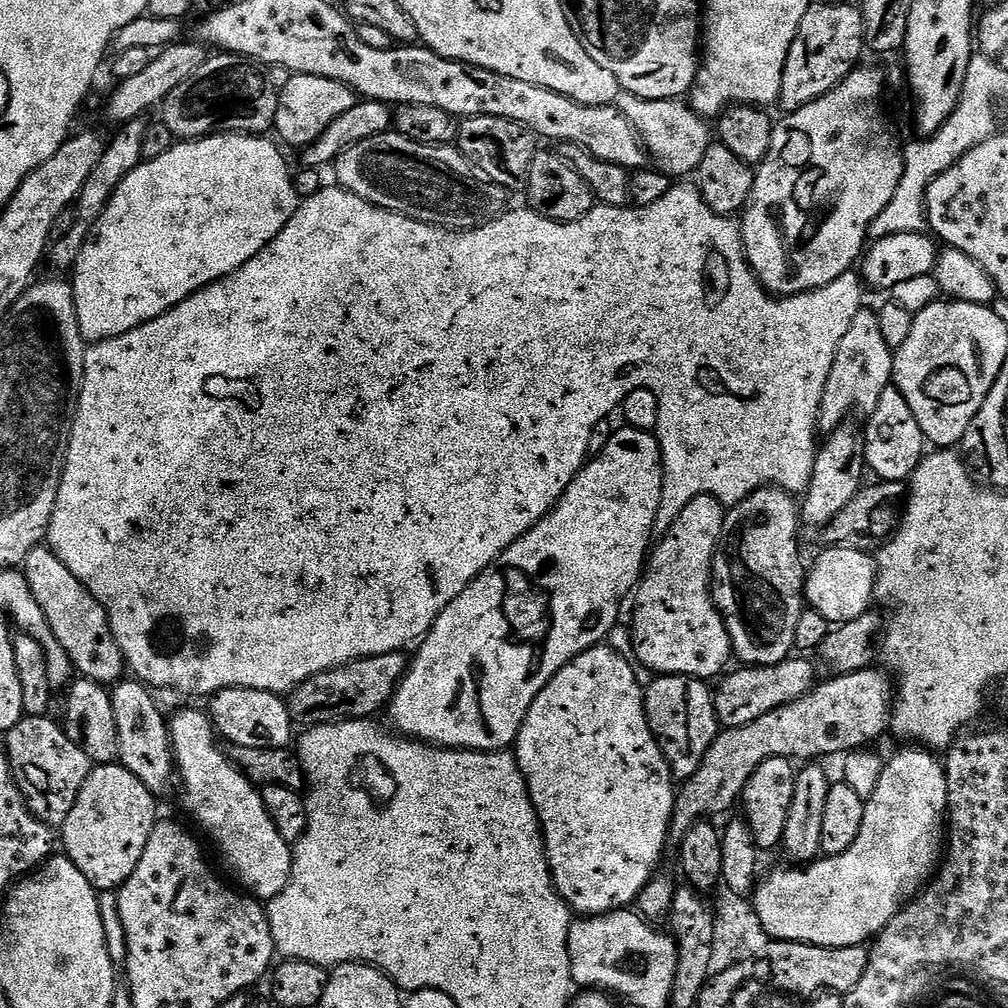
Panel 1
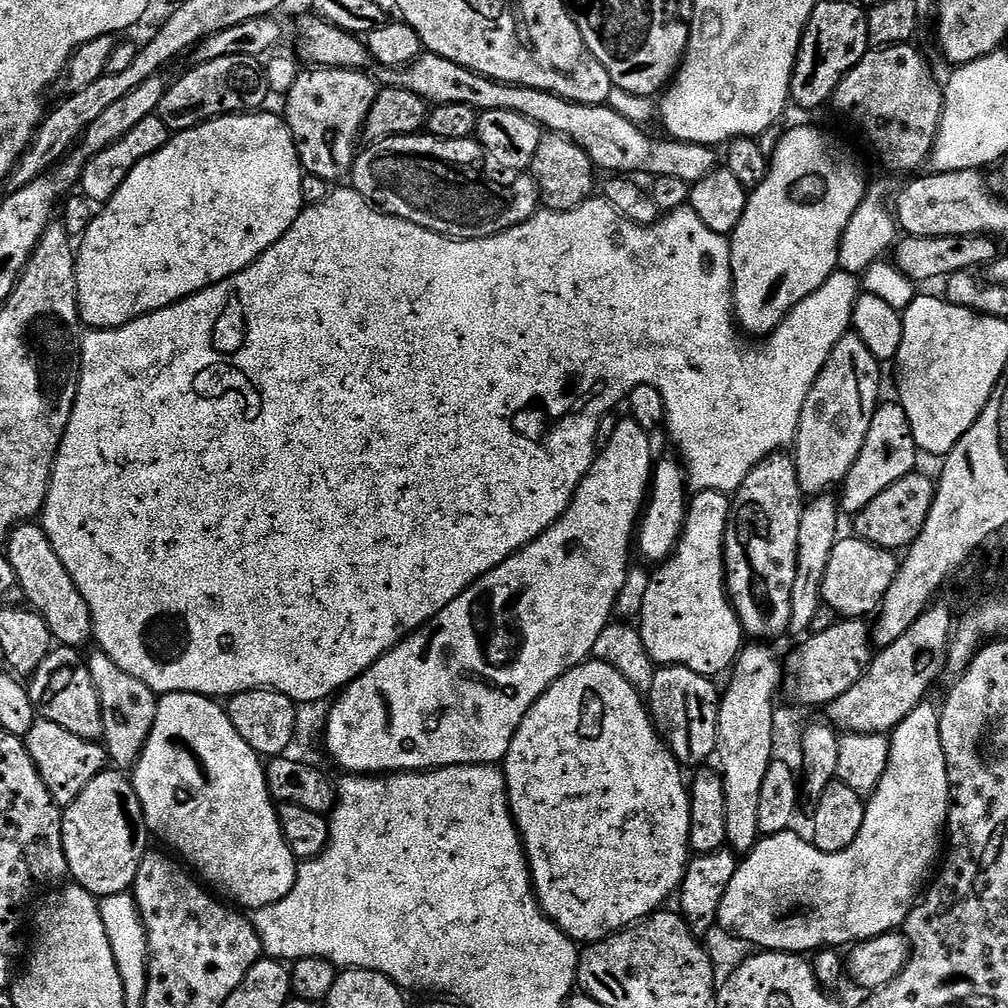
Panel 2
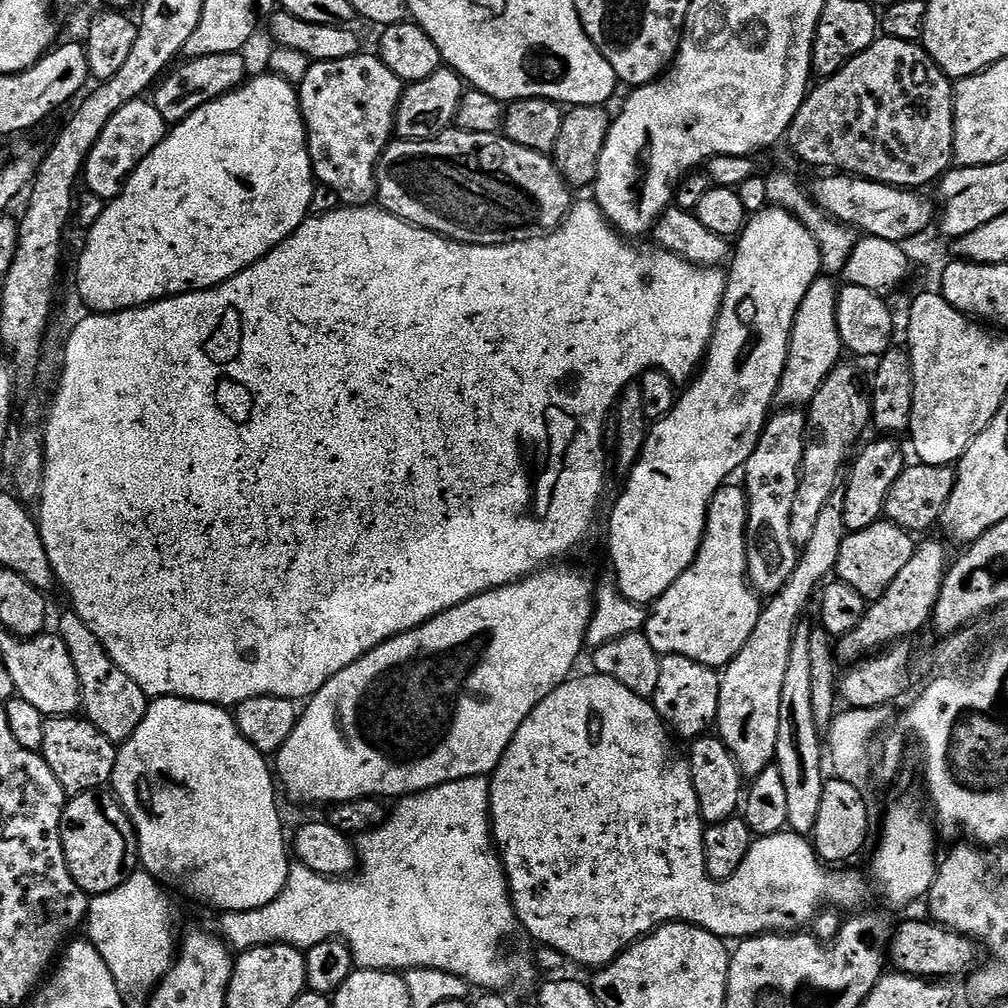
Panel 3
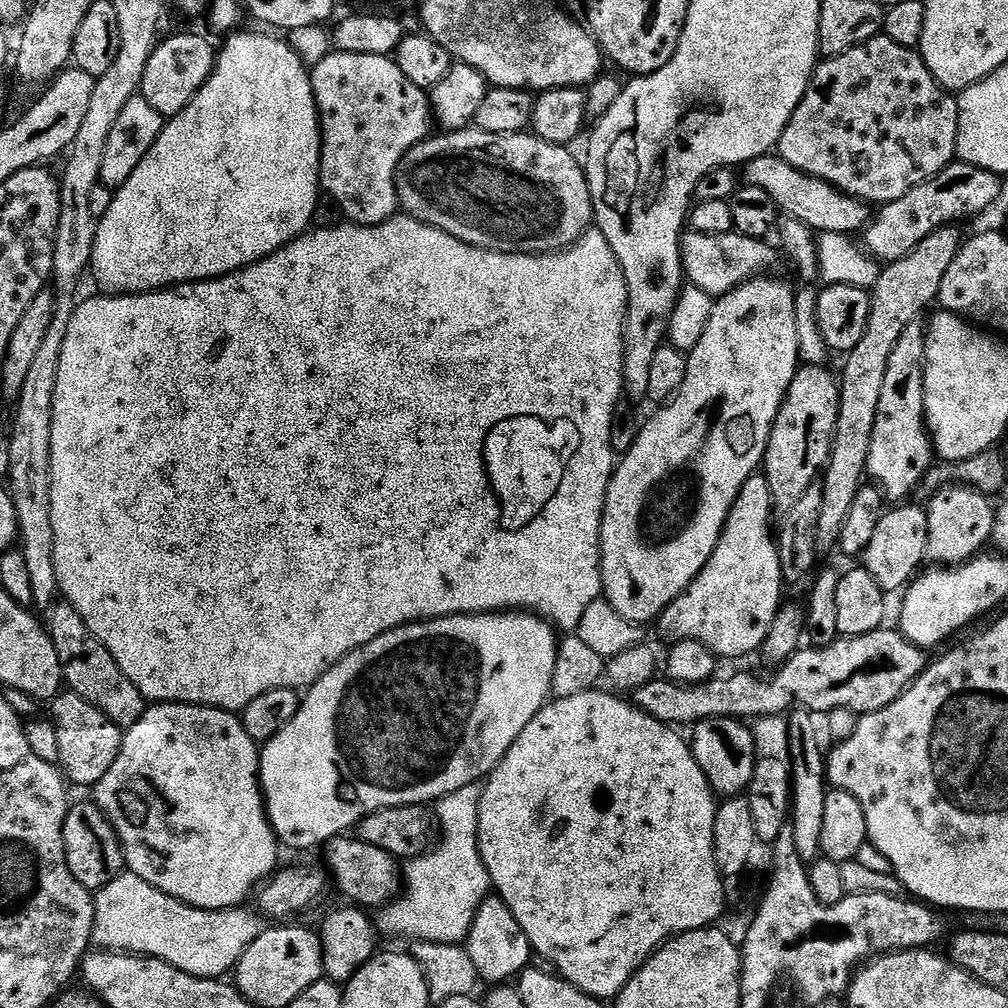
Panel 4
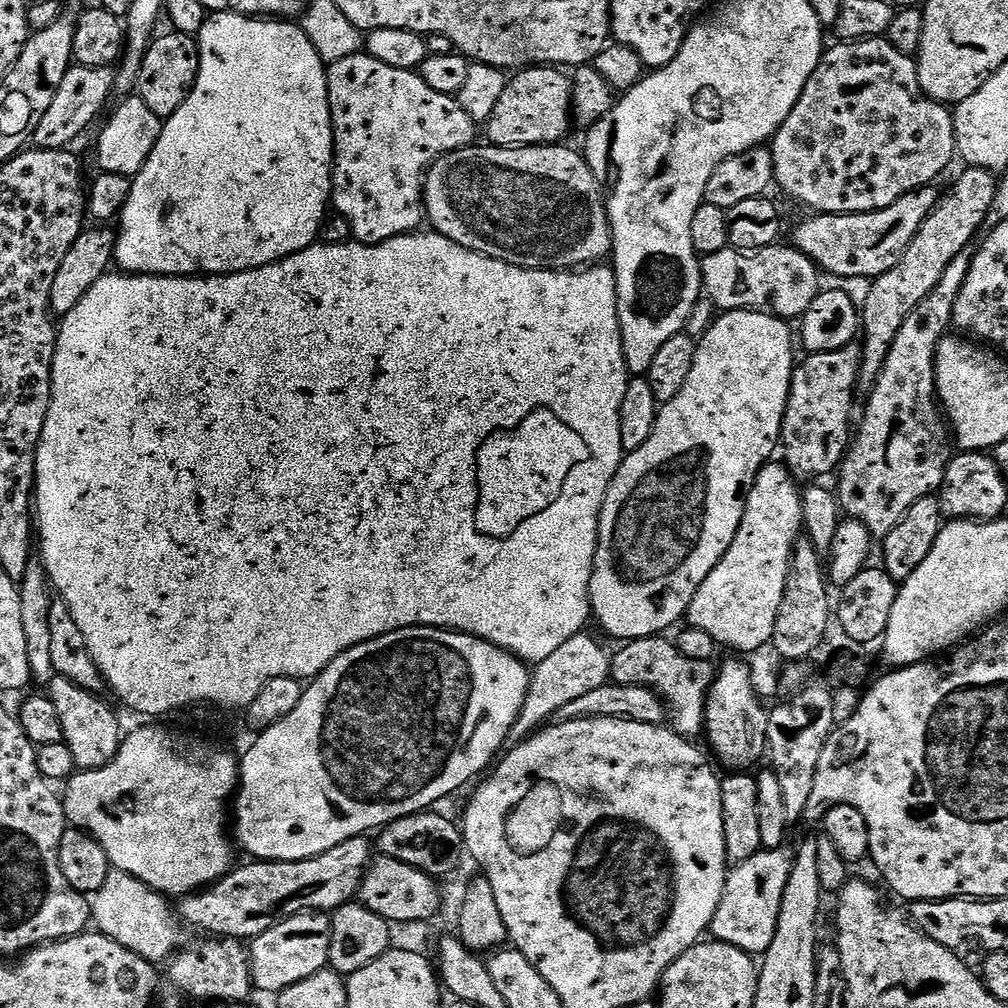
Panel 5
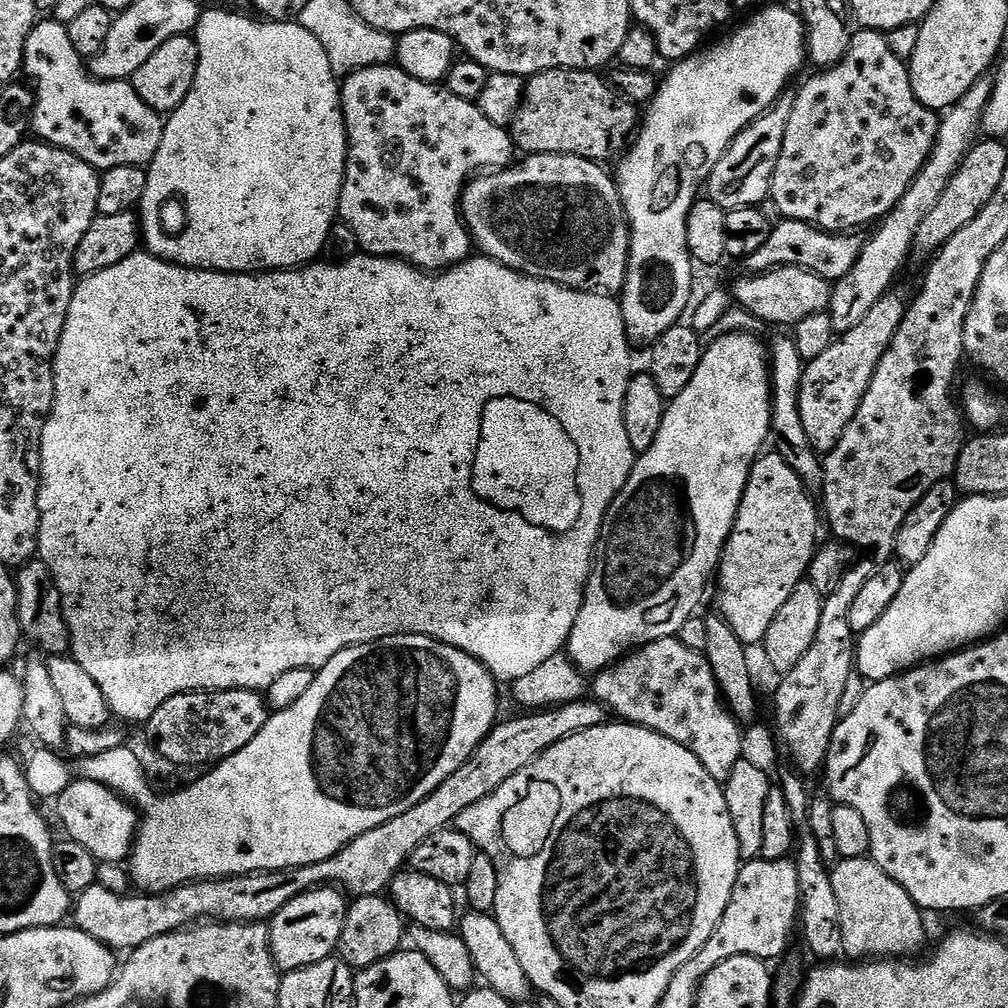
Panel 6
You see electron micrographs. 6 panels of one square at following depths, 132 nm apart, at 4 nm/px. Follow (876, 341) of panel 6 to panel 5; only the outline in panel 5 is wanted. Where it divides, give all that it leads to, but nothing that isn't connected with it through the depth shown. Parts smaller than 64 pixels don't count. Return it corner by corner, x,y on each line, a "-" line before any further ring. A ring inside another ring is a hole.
853,342
842,350
813,352
805,355
793,371
780,434
783,463
797,481
816,482
819,476
828,476
831,472
833,475
848,451
848,427
854,424
852,399
858,396
856,378
860,375
860,349
861,345

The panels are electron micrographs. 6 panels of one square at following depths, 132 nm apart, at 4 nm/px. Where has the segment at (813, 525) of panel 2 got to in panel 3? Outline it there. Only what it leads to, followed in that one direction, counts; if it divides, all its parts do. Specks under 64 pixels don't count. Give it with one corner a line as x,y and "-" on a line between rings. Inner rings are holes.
801,622
796,627
794,642
790,646
790,663
786,665
786,678
782,685
778,750
774,761
786,786
788,828
805,838
811,837
814,822
818,822
818,809
822,803
822,790
826,779
826,773
820,769
820,763
824,764
826,760
826,752
822,747
822,729
814,722
814,702
810,691
812,629
811,623

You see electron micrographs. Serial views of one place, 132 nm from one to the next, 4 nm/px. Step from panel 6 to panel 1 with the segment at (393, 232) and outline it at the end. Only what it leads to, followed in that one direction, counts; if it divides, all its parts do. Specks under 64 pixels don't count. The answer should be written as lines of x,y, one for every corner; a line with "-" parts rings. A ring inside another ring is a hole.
293,74
289,84
282,86
278,91
280,97
274,132
275,135
281,136
279,139
285,145
288,143
297,150
303,150
314,143
336,118
346,114
346,110
350,110
350,106
358,102
357,93
352,91
349,84
314,74

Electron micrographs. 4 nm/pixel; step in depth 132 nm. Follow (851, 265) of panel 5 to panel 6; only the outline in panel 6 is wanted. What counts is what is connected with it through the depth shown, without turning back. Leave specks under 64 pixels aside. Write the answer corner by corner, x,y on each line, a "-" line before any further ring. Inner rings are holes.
781,219
773,223
772,233
770,238
766,238
765,244
759,250
754,250
754,254
747,256
747,271
755,274
769,272
775,268
805,268
826,281
835,282
850,274
854,262
858,262
858,254
862,250
864,241
865,237
860,234
824,232
806,222

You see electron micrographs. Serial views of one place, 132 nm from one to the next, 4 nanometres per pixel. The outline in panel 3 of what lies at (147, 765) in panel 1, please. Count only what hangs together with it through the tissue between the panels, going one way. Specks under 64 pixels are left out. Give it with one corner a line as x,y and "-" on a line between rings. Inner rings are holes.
75,610
67,611
60,616
58,634
62,642
66,642
70,658
74,658
83,715
94,726
98,726
98,730
102,730
102,734
106,734
112,744
122,745
131,738
134,730
138,730
138,726
142,726
150,697
142,690
142,686
138,686
138,682
134,682
134,678
127,676
108,657
108,651
102,646
102,642
98,642
98,634
94,634
94,630
90,630
90,626
82,622
80,615

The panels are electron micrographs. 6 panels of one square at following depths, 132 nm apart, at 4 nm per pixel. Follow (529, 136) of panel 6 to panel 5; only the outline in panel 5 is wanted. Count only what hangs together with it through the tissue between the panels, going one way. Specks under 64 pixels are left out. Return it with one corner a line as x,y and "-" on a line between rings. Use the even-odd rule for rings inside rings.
529,66
521,68
509,79
502,99
494,106
486,125
489,145
497,148
537,148
540,144
564,144
567,141
568,127
573,127
572,85
569,73
556,66

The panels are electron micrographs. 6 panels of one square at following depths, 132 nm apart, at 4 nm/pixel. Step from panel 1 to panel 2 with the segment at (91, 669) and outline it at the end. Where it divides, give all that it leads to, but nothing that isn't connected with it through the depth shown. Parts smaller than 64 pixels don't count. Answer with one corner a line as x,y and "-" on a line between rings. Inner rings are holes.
36,522
19,524
9,534
6,547
19,591
24,591
25,598
29,600
25,601
40,613
46,626
50,626
53,641
65,648
83,649
83,644
93,639
90,606
86,606
86,598
82,598
78,586
74,586
58,554
54,554
54,546
50,546
50,538
43,527

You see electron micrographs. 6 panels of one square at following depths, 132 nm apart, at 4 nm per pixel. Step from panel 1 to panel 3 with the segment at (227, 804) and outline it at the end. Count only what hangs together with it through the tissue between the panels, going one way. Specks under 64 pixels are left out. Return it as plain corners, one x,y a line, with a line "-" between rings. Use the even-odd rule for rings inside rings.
161,696
153,699
148,705
142,726
134,730
134,734
126,743
119,745
114,774
110,781
111,791
120,801
120,805
123,806
125,814
130,818
136,831
136,850
143,871
155,876
157,881
163,882
169,889
172,887
185,892
190,899
197,900
200,904
220,908
221,913
249,912
274,902
274,898
282,894
288,881
290,848
286,843
286,836
284,840
284,824
280,821
280,808
276,805
278,784
274,779
274,772
269,761
267,764
264,760
267,760
265,753
250,746
250,742
246,742
246,738
238,730
233,713
227,707
219,704
203,704
197,700
183,700
177,696

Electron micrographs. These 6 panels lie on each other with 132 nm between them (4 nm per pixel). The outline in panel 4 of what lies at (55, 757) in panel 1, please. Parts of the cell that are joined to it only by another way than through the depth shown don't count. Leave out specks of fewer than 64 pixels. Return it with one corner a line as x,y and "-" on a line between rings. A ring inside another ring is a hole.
64,690
50,701
52,713
50,719
52,729
56,732
56,759
58,767
66,777
67,783
81,784
91,789
102,778
106,778
106,770
114,766
114,758
118,758
118,750
124,741
124,732
102,710
90,706
86,698

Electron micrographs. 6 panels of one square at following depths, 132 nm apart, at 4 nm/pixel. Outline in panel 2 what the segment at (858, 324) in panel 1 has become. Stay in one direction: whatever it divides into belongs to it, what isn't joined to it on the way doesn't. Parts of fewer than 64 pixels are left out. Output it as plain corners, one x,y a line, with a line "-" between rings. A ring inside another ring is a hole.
851,330
830,350
830,358
826,358
826,366
822,366
806,398
806,406
802,406
794,445
796,473
805,497
831,493
832,487
843,485
846,474
850,474
850,466
854,466
862,442
866,442
866,430
870,430
870,422
882,400
880,368
881,361
870,354
866,342

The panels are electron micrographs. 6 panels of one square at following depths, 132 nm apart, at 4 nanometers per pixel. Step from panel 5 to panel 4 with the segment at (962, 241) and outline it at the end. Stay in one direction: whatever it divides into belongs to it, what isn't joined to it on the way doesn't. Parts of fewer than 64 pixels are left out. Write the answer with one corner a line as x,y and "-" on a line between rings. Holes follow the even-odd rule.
956,226
941,228
930,234
930,238
918,242
910,254
885,263
877,284
870,289
872,301
866,334
862,334
858,346
854,346
854,350
843,357
844,369
838,372
838,426
834,430
828,464
822,473
822,515
818,517
816,535
816,546
821,553
839,545
850,506
854,498
858,498
858,490
865,487
870,442
874,439
874,422
878,418
878,402
882,402
882,386
886,383
886,366
890,366
890,354
898,338
902,338
902,330
906,330
910,322
920,320
923,312
927,313
937,303
942,278
946,270
950,270
950,262
954,262
962,243
960,230

